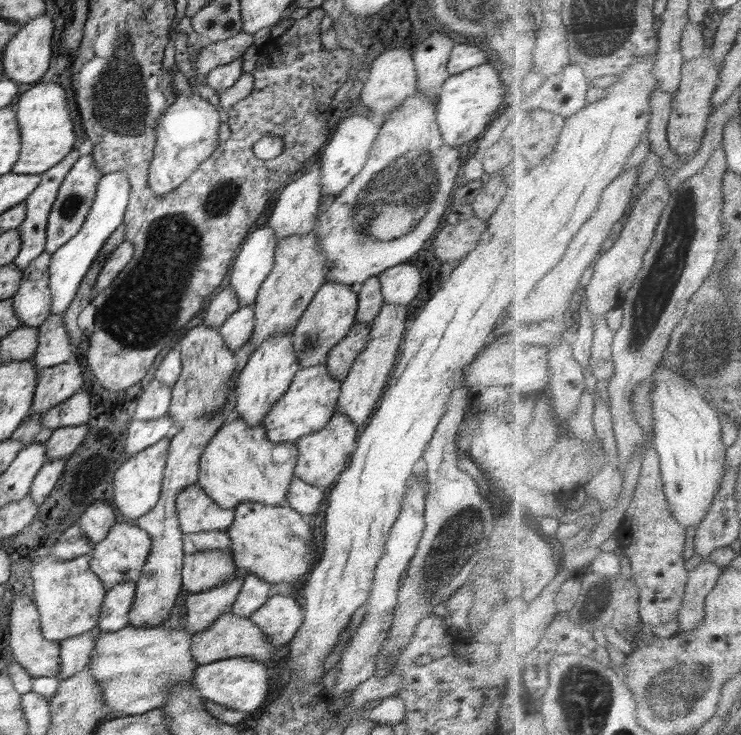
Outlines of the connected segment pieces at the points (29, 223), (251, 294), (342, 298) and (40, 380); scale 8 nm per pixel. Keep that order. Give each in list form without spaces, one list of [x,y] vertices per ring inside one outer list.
[[[75,148],[62,160],[62,162],[57,163],[56,166],[50,167],[46,172],[40,174],[40,183],[38,183],[38,187],[36,187],[36,189],[32,191],[32,194],[28,195],[28,199],[23,202],[26,208],[26,216],[22,224],[17,228],[20,231],[21,247],[18,257],[14,260],[16,268],[21,271],[26,269],[30,265],[30,262],[40,256],[42,252],[45,252],[47,220],[52,205],[56,202],[60,185],[64,183],[64,179],[66,179],[70,169],[80,158],[80,152]]]
[[[265,225],[250,233],[239,246],[231,265],[229,286],[234,289],[242,306],[252,306],[261,284],[273,271],[278,241],[274,229]]]
[[[326,282],[318,289],[292,332],[293,347],[299,358],[299,366],[306,368],[325,364],[330,349],[348,334],[351,326],[357,321],[356,311],[357,293],[352,291],[351,286]]]
[[[75,359],[53,367],[41,368],[37,374],[31,414],[44,414],[47,410],[65,402],[81,390],[82,384],[84,376]]]

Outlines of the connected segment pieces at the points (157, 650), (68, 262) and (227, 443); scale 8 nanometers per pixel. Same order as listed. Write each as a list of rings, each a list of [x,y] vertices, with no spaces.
[[[133,625],[117,632],[98,629],[88,666],[92,669],[92,677],[100,685],[104,704],[112,712],[110,716],[134,716],[161,708],[167,694],[176,685],[188,683],[193,686],[198,665],[194,662],[191,645],[192,635],[184,629]]]
[[[122,171],[102,176],[96,187],[94,202],[78,234],[51,254],[48,266],[49,289],[52,295],[51,314],[63,313],[71,305],[82,279],[96,261],[104,243],[118,226],[123,224],[129,203],[130,188],[128,176]]]
[[[231,416],[206,445],[200,457],[197,484],[218,506],[233,509],[246,501],[287,505],[285,496],[299,452],[295,443],[270,442],[266,433],[262,424],[250,426],[243,418]]]

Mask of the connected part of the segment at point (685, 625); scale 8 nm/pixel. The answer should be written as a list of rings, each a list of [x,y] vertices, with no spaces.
[[[707,557],[691,571],[687,598],[679,619],[682,624],[681,633],[688,635],[706,621],[706,600],[717,587],[722,573],[723,568]]]

